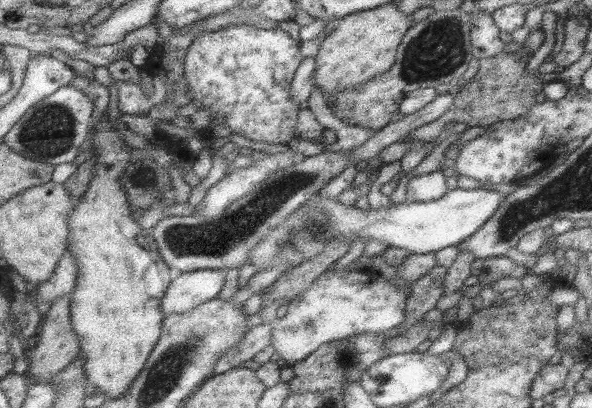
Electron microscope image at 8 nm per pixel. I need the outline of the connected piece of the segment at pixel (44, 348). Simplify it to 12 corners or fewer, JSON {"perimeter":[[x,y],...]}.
{"perimeter":[[71,295],[51,303],[35,348],[32,384],[49,383],[79,356]]}

